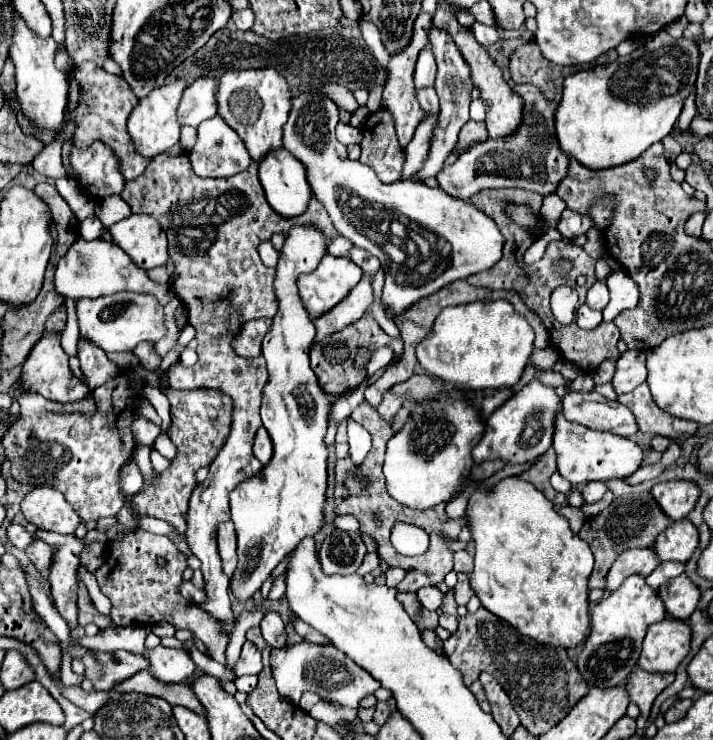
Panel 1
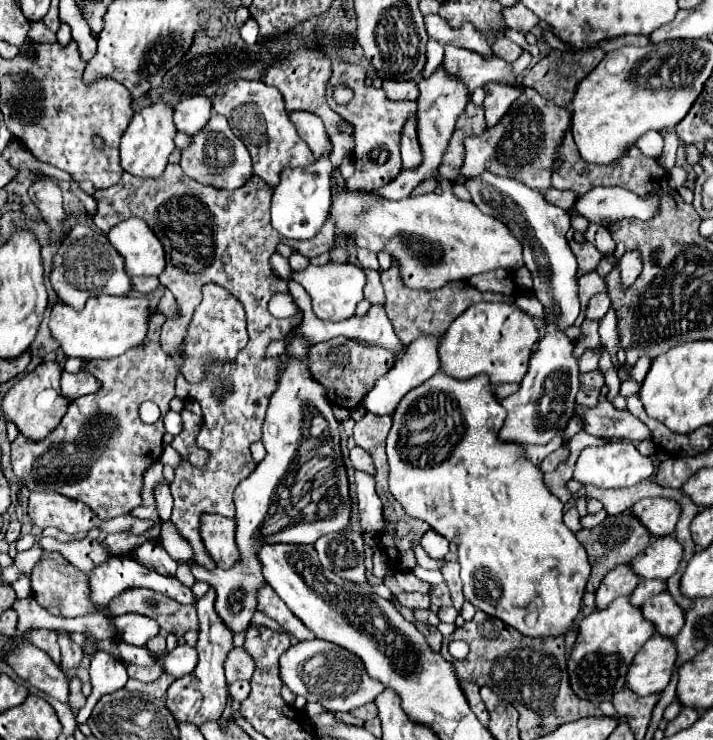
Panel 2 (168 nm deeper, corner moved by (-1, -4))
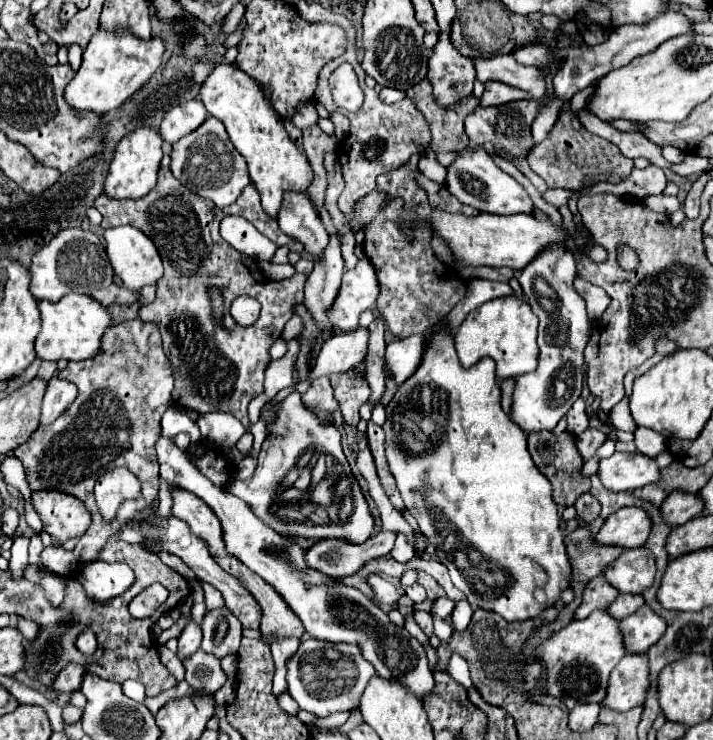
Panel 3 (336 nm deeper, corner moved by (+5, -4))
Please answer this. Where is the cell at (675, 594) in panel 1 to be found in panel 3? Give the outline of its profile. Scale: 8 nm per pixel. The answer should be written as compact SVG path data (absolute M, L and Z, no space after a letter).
M642 605L634 615L622 619L618 629L622 633L626 653L646 653L648 647L662 637L666 623L648 605Z

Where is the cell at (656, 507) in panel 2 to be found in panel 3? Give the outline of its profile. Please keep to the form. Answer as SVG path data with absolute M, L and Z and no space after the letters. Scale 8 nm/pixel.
M622 507L612 513L602 529L596 533L594 541L598 545L614 545L622 549L642 547L650 535L650 519L640 507Z

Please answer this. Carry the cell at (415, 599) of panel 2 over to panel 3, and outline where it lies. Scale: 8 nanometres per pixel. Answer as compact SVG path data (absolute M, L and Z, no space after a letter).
M368 575L368 585L372 587L374 591L374 601L382 603L382 605L390 605L390 607L396 607L396 601L400 599L400 591L388 583L384 577L380 575Z

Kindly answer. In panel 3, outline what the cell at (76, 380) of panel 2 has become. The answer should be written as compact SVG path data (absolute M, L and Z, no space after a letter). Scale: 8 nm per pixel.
M52 377L46 387L46 395L42 401L42 413L40 413L40 427L46 427L60 417L66 407L76 399L76 385L58 377Z

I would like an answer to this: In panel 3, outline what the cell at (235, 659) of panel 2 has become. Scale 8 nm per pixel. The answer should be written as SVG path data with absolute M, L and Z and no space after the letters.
M198 649L194 655L190 655L188 665L184 665L184 667L188 667L186 681L196 693L214 695L226 683L226 675L220 667L220 659L204 653L202 649Z

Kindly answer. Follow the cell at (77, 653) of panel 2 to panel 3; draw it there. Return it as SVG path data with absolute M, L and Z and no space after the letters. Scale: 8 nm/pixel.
M68 665L60 675L58 679L54 681L54 689L56 691L62 691L62 693L74 693L80 689L82 685L82 677L84 677L84 669L80 665Z

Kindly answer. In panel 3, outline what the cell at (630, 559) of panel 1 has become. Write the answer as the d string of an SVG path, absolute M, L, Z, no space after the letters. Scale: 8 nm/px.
M602 575L592 579L582 595L580 607L574 611L574 619L584 619L588 617L594 609L608 609L610 603L618 597L618 591L606 583Z

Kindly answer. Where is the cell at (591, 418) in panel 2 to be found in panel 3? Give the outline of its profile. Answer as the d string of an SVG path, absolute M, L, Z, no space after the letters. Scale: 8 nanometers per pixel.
M638 427L634 431L634 443L636 443L636 449L642 453L642 455L648 455L652 459L656 459L660 453L666 453L668 447L666 447L666 437L662 433L656 433L656 431L650 431L646 427Z

